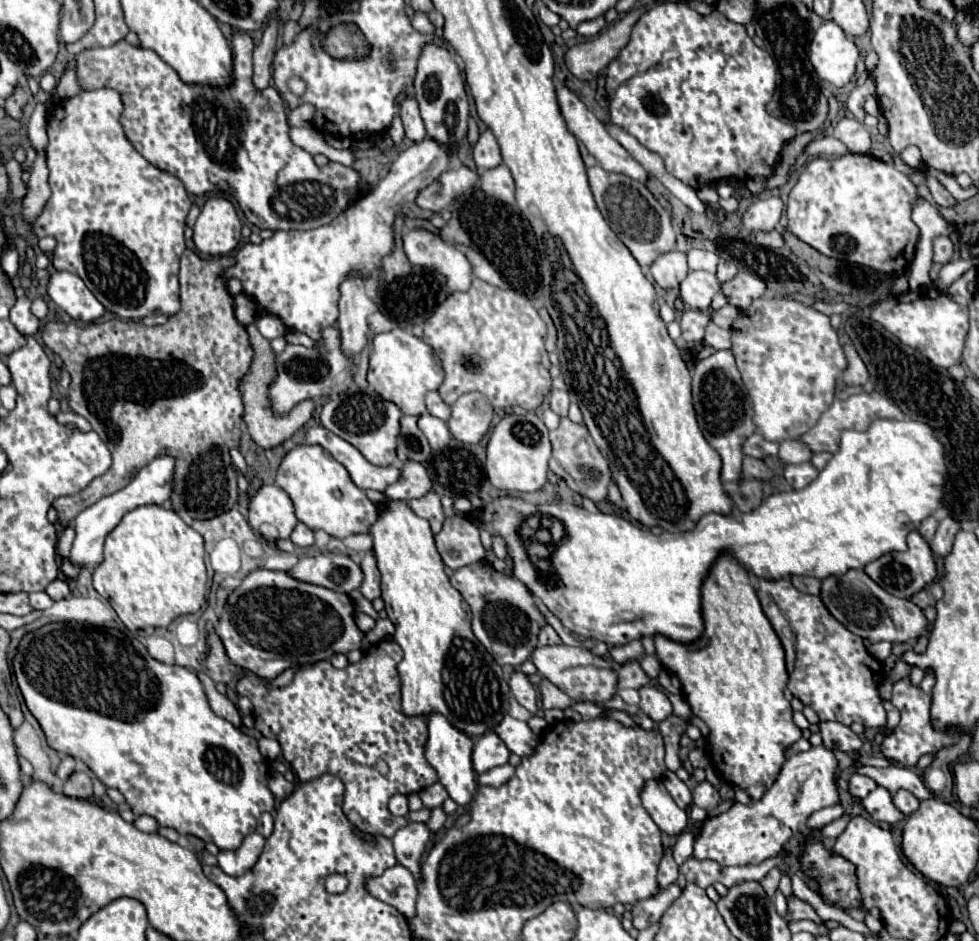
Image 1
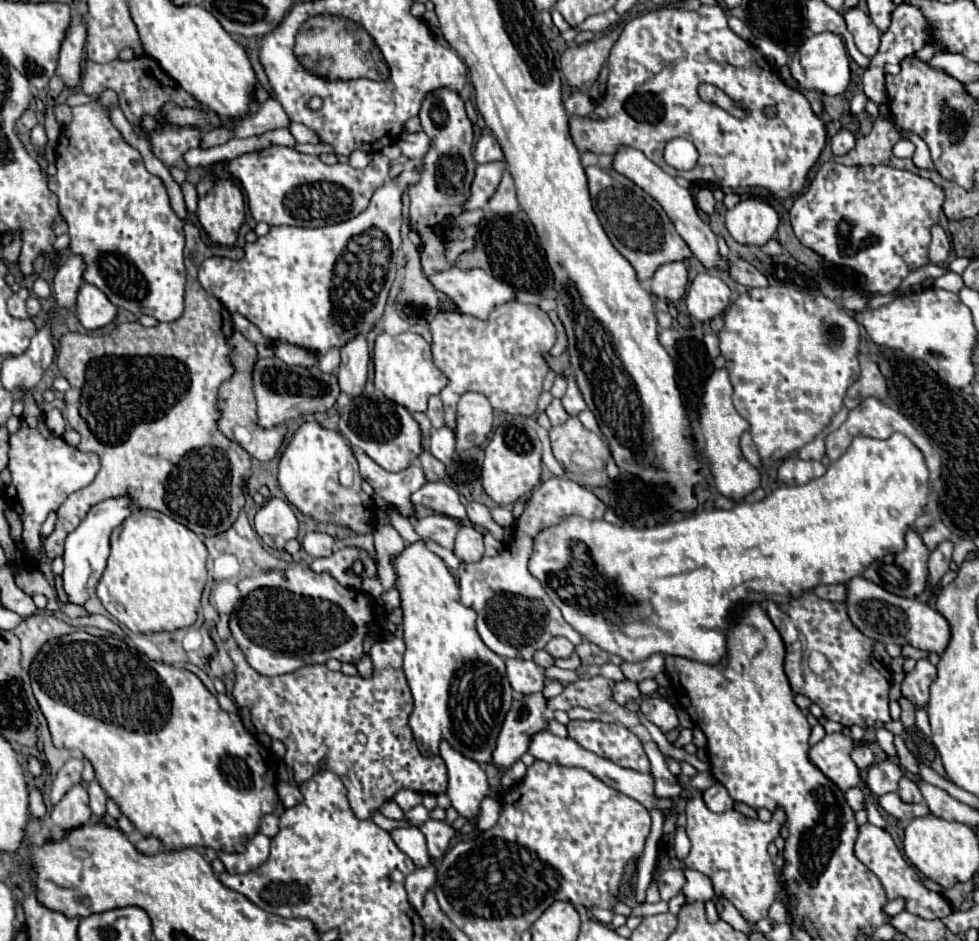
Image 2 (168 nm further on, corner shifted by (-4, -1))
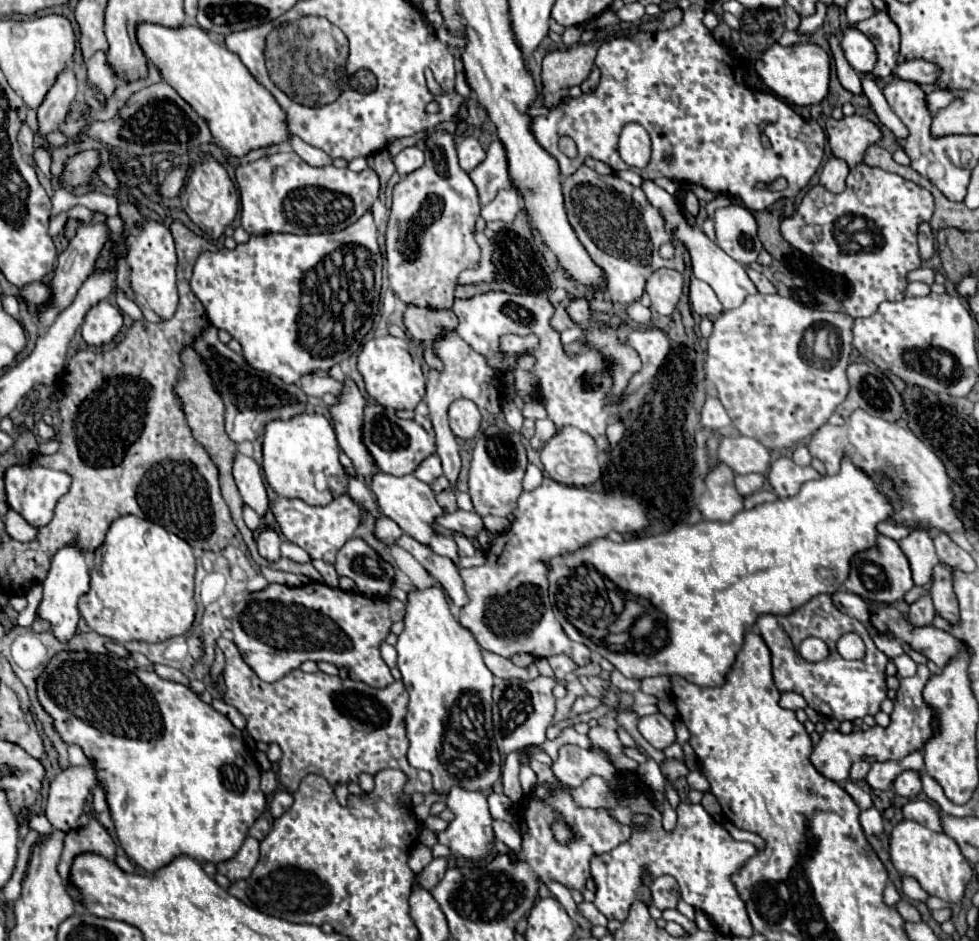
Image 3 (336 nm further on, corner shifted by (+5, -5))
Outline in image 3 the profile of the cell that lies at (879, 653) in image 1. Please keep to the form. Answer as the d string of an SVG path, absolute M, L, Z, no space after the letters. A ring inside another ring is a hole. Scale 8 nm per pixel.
M873 635L873 641L877 643L877 649L883 651L889 659L895 659L897 655L903 653L901 649L901 643L895 641L893 637L887 637L887 635Z

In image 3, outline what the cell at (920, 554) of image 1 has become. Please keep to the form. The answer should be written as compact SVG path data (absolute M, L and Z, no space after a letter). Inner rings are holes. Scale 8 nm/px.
M879 537L879 545L875 549L867 549L863 553L857 553L851 559L851 573L849 579L845 581L845 587L863 597L869 603L895 603L899 599L905 597L907 591L911 591L913 587L913 577L911 577L911 567L909 561L905 557L905 553L901 551L899 543L891 537Z

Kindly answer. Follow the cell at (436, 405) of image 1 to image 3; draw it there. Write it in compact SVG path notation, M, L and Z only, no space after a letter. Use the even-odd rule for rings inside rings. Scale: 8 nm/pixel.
M421 401L421 403L415 407L415 421L417 421L427 433L433 433L431 415L429 415L429 409L427 409L427 403L425 403L425 401Z

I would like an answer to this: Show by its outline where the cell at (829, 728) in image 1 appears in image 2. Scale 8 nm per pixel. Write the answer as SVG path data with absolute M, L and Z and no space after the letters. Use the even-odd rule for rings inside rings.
M856 747L852 751L852 761L858 765L858 769L868 769L876 761L876 757L868 747Z

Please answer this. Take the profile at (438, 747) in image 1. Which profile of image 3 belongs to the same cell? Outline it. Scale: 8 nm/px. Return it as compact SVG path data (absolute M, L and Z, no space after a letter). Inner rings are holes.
M455 785L447 793L441 793L441 795L435 793L425 795L424 802L413 807L413 817L420 823L425 822L430 815L431 805L436 801L445 803L447 809L453 813L453 821L449 821L449 827L445 831L437 833L439 843L451 847L453 855L459 855L459 857L467 857L467 859L481 859L481 857L485 857L487 851L489 851L489 845L491 845L491 839L493 839L491 813L489 813L489 807L487 807L487 791L467 791L465 787Z

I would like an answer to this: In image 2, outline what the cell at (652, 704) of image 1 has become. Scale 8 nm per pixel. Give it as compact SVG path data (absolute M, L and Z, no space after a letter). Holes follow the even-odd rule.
M644 699L640 703L640 711L646 715L648 721L652 721L662 733L668 733L672 729L678 727L678 717L676 711L670 703L666 703L664 699Z

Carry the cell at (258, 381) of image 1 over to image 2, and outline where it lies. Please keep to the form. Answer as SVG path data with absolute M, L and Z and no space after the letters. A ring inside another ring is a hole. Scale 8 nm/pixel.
M234 331L228 337L228 343L232 345L230 361L234 365L234 375L230 377L230 381L224 381L218 389L218 409L220 409L218 429L230 441L236 441L250 457L254 457L254 459L272 459L278 453L280 445L282 445L286 429L284 427L274 427L274 429L266 431L266 429L256 427L256 401L254 401L254 393L252 393L252 365L258 359L256 347L254 347L254 343L250 343L238 331Z

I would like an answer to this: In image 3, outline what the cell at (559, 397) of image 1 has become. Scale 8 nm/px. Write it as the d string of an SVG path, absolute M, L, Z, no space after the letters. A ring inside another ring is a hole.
M551 419L537 421L537 431L535 431L533 439L531 439L531 447L533 449L541 449L555 433L557 433L557 427L555 427L555 423Z

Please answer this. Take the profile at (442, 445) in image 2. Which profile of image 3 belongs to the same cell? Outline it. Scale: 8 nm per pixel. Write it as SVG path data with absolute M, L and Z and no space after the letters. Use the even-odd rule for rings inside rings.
M437 453L429 455L429 457L415 469L415 477L419 477L419 481L423 481L423 483L433 483L441 473L443 473L443 469L441 469L441 459L439 459Z

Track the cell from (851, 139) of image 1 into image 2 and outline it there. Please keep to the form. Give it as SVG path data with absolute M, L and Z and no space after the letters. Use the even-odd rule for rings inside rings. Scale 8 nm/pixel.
M838 131L836 137L832 137L832 153L838 155L846 155L856 143L856 137L850 131Z

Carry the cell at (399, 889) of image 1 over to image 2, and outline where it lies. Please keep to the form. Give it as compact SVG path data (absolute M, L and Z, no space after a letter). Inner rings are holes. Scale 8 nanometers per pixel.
M430 863L424 869L416 869L406 877L406 891L408 891L408 901L410 905L420 911L424 905L424 895L428 889L432 889L436 883L436 865Z

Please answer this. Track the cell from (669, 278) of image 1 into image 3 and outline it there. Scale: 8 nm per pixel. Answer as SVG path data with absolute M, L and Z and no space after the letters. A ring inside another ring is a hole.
M657 269L649 279L645 291L651 297L651 305L659 315L671 315L679 303L683 289L681 273L673 269Z

